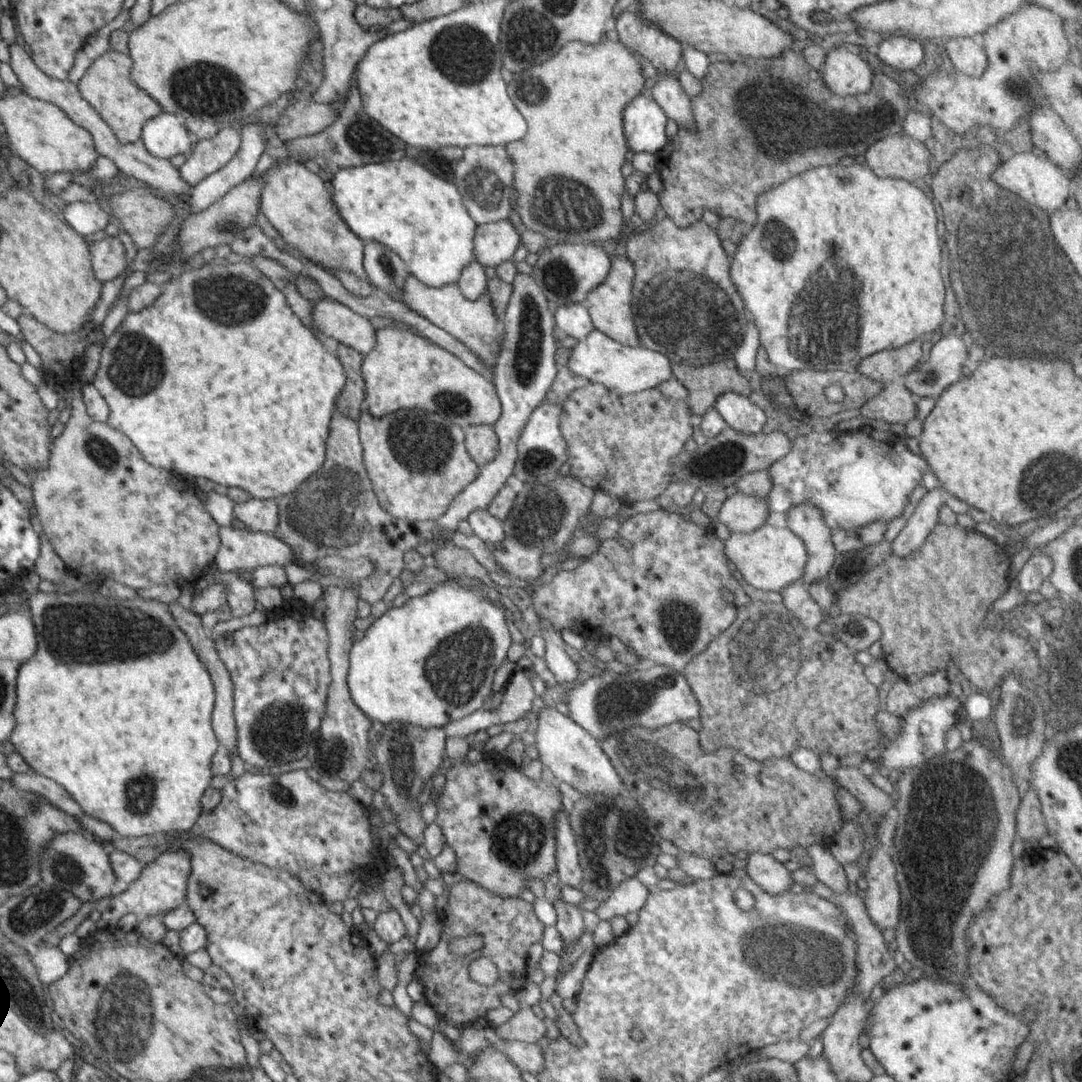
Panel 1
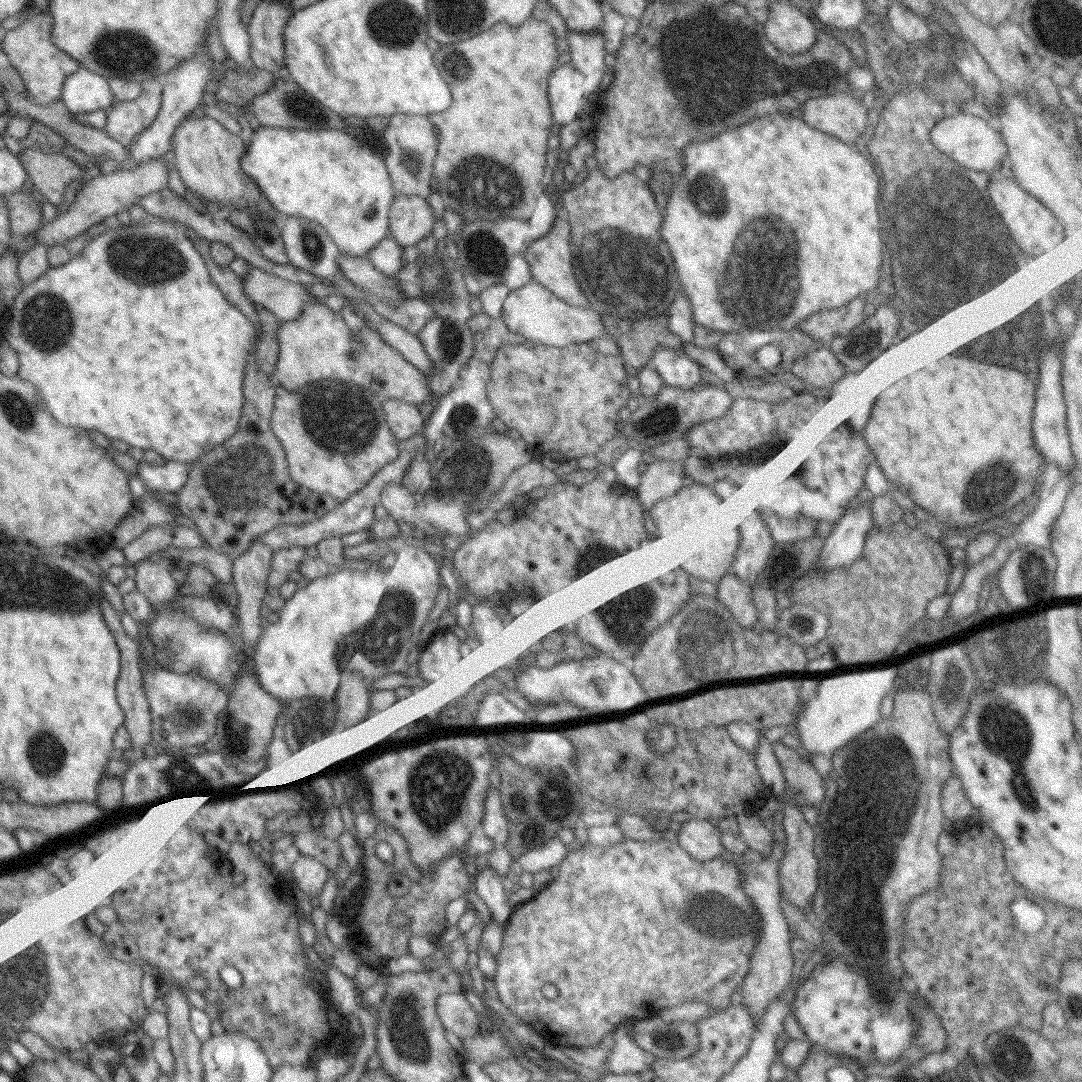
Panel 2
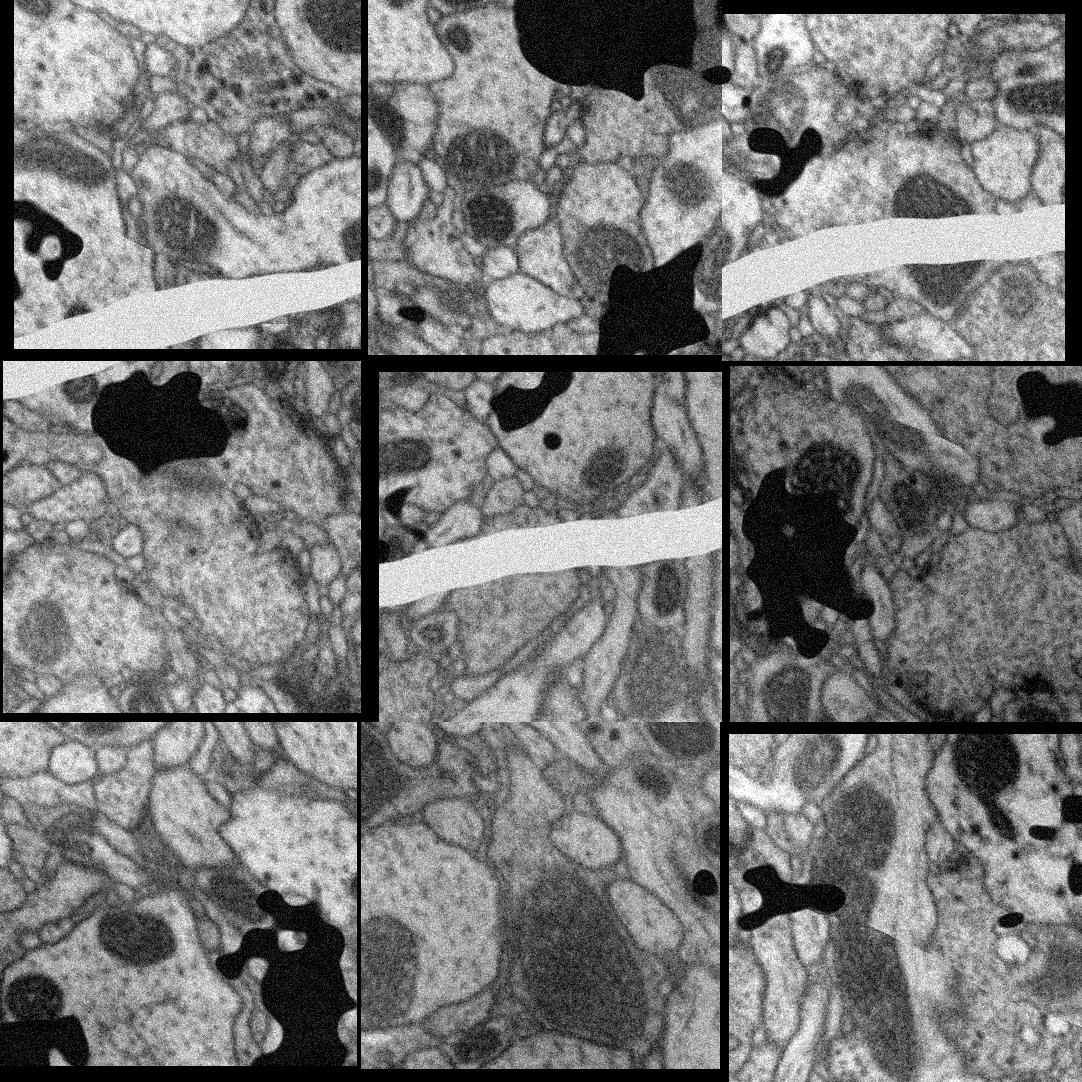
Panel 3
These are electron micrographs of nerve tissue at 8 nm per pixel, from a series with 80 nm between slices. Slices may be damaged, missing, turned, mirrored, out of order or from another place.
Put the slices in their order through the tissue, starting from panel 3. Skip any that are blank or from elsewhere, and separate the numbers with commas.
3, 2, 1

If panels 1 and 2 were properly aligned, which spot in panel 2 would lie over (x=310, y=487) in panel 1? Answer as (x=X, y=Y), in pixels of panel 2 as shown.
(x=221, y=454)

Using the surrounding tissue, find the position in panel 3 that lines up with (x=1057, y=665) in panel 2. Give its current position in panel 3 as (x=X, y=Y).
(x=692, y=710)

